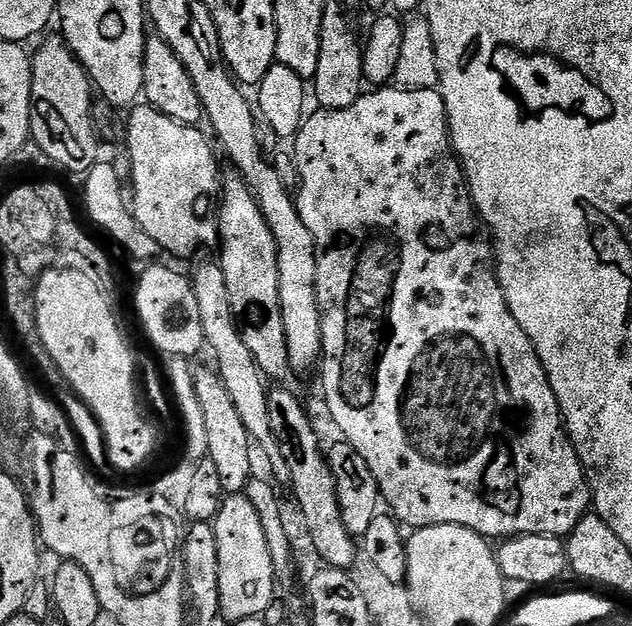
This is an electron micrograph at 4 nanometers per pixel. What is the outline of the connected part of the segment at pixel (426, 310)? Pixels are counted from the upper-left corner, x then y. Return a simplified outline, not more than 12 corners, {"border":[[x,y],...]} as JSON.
{"border":[[439,89],[309,113],[328,414],[405,527],[592,488]]}

